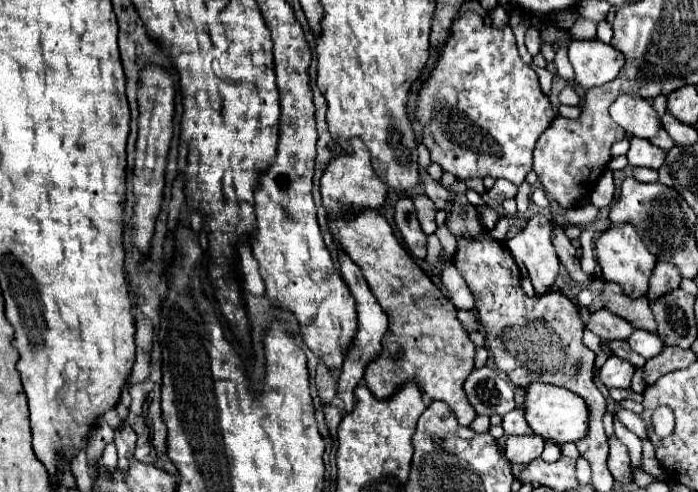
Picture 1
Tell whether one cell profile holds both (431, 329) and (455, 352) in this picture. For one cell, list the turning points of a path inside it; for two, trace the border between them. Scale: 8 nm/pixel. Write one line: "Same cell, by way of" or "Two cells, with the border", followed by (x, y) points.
Same cell, by way of (446, 336)

